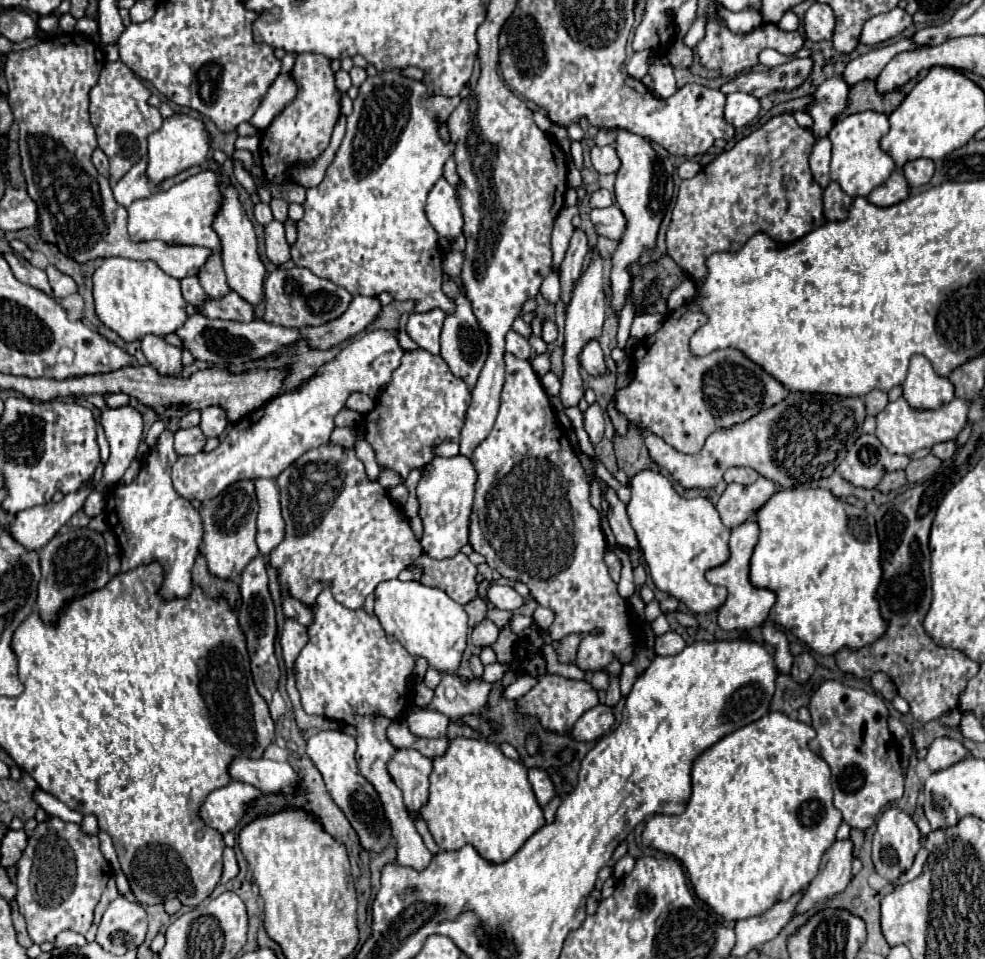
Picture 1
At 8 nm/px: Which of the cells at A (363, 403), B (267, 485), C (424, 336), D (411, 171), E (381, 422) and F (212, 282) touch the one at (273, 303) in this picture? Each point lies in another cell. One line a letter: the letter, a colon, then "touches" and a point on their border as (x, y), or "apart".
A: apart
B: apart
C: apart
D: touches (325, 278)
E: apart
F: apart

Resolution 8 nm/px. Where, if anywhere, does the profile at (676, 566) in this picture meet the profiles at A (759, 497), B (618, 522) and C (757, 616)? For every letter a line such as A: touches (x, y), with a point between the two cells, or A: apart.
A: touches (719, 517)
B: touches (633, 530)
C: touches (719, 566)

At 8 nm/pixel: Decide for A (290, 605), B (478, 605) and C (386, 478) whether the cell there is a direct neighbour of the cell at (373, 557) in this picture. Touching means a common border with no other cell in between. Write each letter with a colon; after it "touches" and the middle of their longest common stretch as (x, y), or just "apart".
A: touches (297, 599)
B: apart
C: touches (382, 487)

